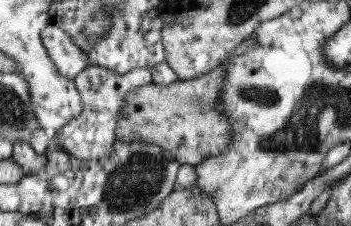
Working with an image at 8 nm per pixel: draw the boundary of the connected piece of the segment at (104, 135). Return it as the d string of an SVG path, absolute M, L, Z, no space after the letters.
M89 65L81 76L75 77L74 83L83 99L84 110L79 117L71 119L67 125L59 128L59 145L65 153L71 153L77 159L92 163L94 160L109 157L113 153L113 141L115 141L115 128L117 128L117 116L123 104L123 98L129 90L149 84L152 75L147 68L131 70L130 73L119 74L105 67Z

